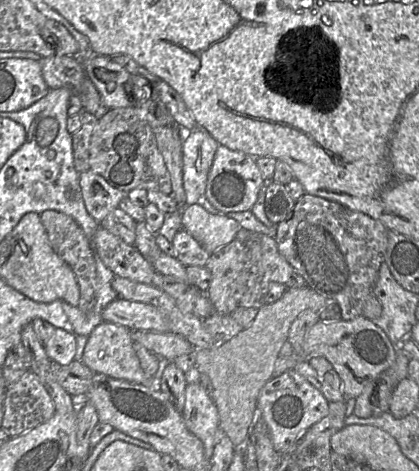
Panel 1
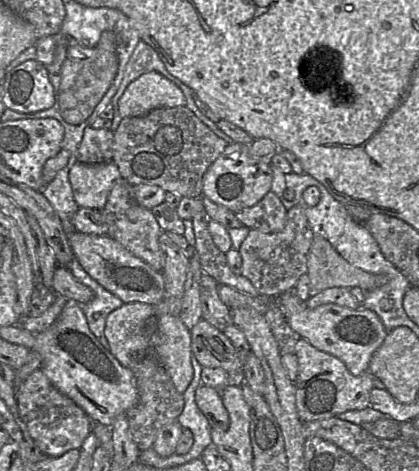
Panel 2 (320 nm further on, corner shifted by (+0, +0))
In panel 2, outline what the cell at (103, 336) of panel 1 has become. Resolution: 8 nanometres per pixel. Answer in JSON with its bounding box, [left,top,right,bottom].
[104,303,194,393]

